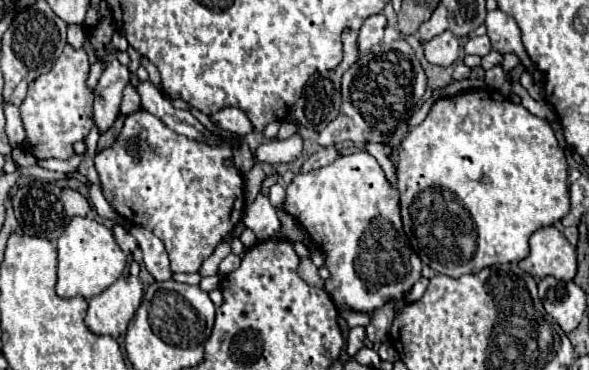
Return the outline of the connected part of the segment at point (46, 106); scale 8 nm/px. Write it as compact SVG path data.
M66 43L66 49L62 51L62 57L58 57L54 67L28 85L28 95L20 105L20 117L28 135L24 149L32 153L36 159L70 159L74 155L72 143L84 141L90 133L94 125L94 91L86 85L88 73L90 61L86 49L74 49L70 43Z

